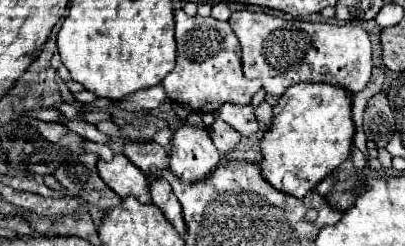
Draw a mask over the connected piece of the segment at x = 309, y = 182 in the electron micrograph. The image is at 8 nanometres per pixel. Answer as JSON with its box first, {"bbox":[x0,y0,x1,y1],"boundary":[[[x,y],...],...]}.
{"bbox":[260,85,356,197],"boundary":[[[294,85],[274,101],[272,111],[274,111],[272,127],[260,143],[264,155],[264,161],[260,163],[262,175],[276,189],[290,193],[294,197],[304,197],[322,179],[326,179],[342,161],[350,157],[354,145],[354,133],[356,133],[352,121],[352,93],[338,85]]]}

